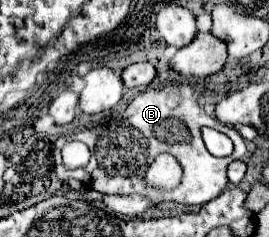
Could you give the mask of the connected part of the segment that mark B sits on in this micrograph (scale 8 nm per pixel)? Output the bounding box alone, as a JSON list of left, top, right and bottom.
[55,84,245,204]

